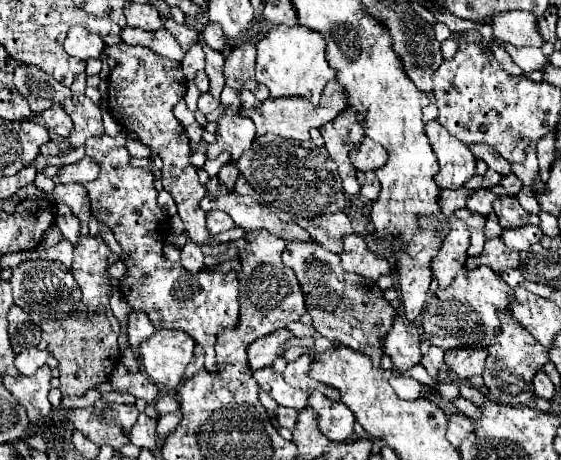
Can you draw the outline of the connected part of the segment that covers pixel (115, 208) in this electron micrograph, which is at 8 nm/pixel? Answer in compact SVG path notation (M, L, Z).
M110 135L88 139L86 155L100 165L98 179L84 185L92 215L110 227L116 241L122 245L120 257L128 267L120 279L122 299L128 301L134 311L146 311L156 329L180 329L194 337L194 341L204 347L204 369L214 371L216 333L224 327L234 327L238 321L236 271L204 269L196 275L188 275L186 269L170 263L162 253L166 213L162 213L162 219L152 219L152 209L160 209L156 203L158 191L154 189L154 175L144 169L132 169L128 149L116 147Z

